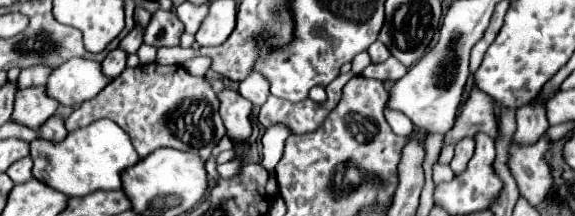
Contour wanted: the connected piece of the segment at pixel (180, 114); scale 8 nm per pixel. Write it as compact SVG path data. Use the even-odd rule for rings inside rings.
M149 63L139 65L137 69L127 67L99 95L79 105L67 117L65 127L67 131L75 131L103 117L119 123L129 133L133 147L141 157L147 157L155 149L171 147L193 151L207 161L213 147L225 135L225 127L219 117L219 99L211 89L211 83L207 77L195 77L179 65Z

